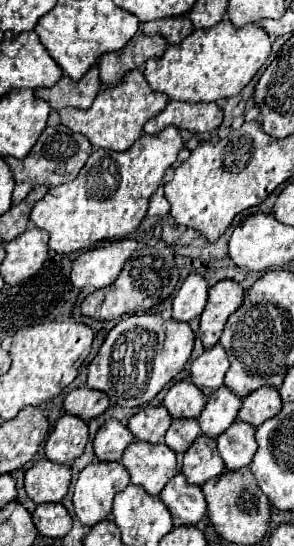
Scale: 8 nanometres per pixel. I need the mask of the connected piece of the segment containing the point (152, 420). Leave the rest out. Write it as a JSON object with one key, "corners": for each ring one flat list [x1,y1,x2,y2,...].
{"corners":[[146,405,128,421,128,429,140,441,160,443,170,423,172,423,172,417,164,405,158,405,158,407]]}

